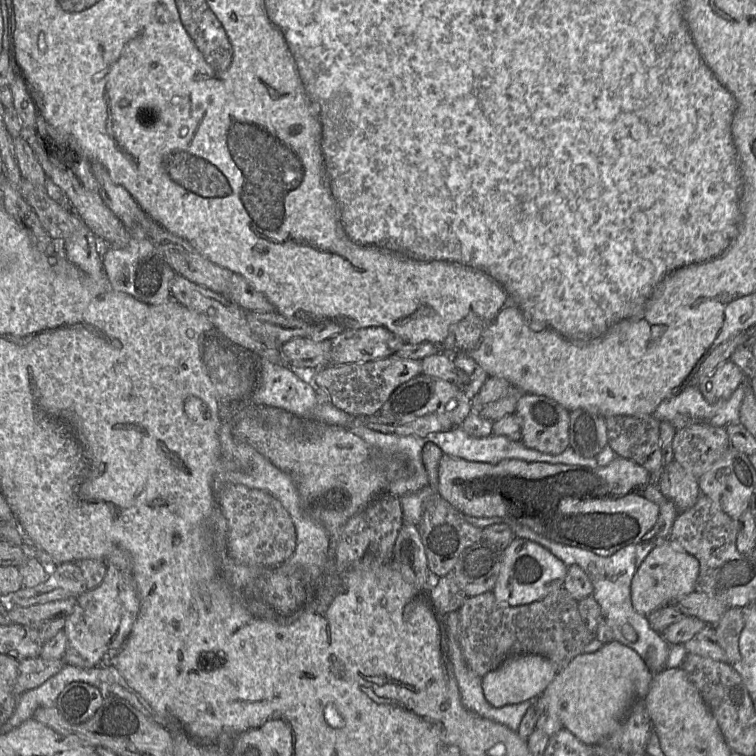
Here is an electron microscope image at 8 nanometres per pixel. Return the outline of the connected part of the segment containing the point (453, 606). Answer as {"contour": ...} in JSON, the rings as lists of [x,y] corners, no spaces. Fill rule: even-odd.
{"contour":[[[450,573],[441,576],[429,575],[430,597],[435,607],[443,614],[458,610],[468,598]]]}

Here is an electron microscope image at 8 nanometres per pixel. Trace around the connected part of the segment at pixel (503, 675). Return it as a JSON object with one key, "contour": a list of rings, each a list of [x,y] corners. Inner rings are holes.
{"contour":[[[522,654],[512,656],[507,658],[498,668],[482,677],[483,694],[487,702],[494,707],[535,700],[552,682],[557,673],[556,664],[541,655]]]}

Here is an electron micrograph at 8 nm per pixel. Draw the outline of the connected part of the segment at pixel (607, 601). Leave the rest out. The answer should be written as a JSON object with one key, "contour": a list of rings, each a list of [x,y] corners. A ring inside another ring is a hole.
{"contour":[[[464,517],[473,522],[480,523],[479,528],[481,529],[494,524],[506,523],[511,527],[516,538],[524,538],[538,543],[539,545],[550,551],[558,559],[560,559],[567,567],[574,564],[580,566],[588,576],[593,586],[592,596],[600,606],[602,619],[606,619],[607,614],[613,625],[616,625],[616,629],[620,629],[620,631],[621,628],[624,627],[625,623],[630,625],[632,628],[637,627],[637,620],[635,618],[637,611],[633,608],[633,605],[631,603],[630,589],[631,580],[636,571],[635,560],[637,544],[627,545],[619,549],[612,555],[604,557],[582,548],[564,545],[549,540],[517,521],[504,519],[502,517]]]}

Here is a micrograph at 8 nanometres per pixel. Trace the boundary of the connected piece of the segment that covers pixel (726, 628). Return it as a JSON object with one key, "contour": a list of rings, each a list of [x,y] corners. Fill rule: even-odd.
{"contour":[[[729,607],[714,625],[718,643],[725,651],[727,663],[732,666],[741,660],[739,639],[744,625],[744,609],[740,607]]]}

